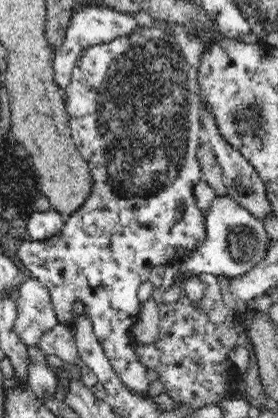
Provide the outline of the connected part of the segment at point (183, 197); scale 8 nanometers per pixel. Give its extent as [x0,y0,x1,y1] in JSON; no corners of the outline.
[17,23,209,398]

